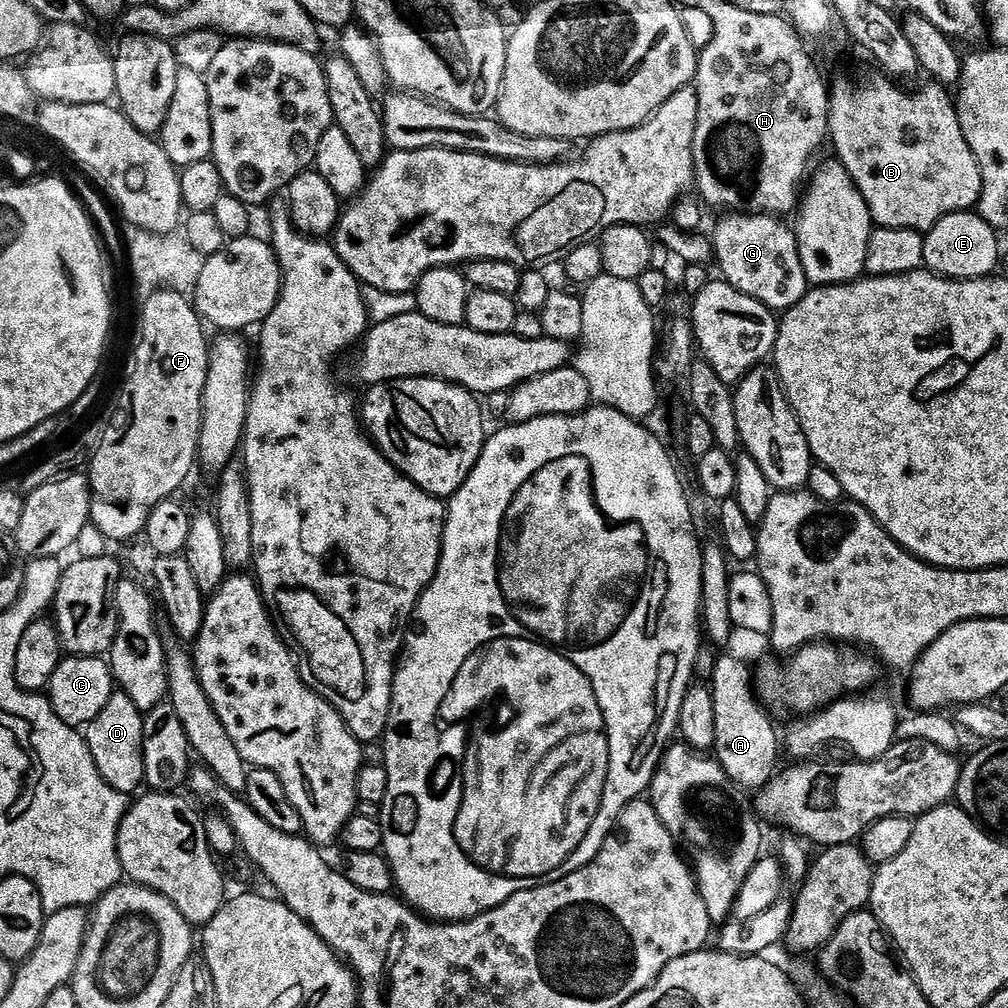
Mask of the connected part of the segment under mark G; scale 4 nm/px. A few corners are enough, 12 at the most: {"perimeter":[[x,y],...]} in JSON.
{"perimeter":[[724,214],[719,275],[788,312],[809,292],[796,233],[776,214]]}

